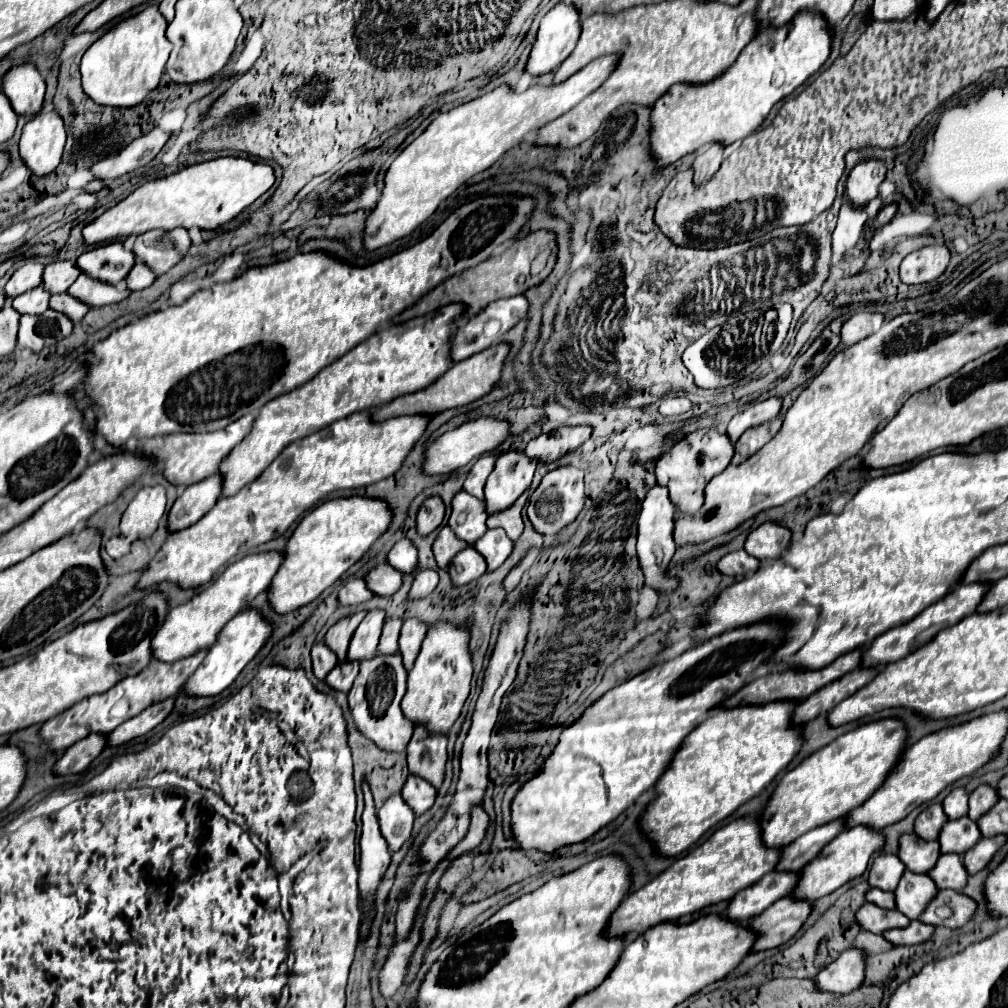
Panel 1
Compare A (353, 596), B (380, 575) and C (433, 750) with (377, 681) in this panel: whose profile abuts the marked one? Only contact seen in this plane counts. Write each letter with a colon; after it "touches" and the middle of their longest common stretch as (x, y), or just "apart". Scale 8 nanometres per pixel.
A: apart
B: apart
C: touches (411, 738)

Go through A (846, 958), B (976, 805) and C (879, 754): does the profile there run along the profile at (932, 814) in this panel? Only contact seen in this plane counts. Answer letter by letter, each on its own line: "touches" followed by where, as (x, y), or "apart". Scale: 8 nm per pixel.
A: apart
B: apart
C: apart

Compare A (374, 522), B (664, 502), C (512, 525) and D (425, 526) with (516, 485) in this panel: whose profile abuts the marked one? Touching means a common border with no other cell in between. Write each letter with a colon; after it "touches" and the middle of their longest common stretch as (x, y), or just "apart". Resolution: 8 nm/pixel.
A: apart
B: apart
C: touches (505, 508)
D: apart

